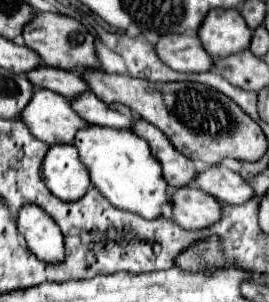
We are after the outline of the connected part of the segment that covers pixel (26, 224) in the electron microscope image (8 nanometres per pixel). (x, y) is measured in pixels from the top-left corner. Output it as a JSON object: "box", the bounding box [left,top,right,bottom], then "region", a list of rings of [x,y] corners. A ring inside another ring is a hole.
{"box":[18,206,64,264],"region":[[[24,206],[18,216],[18,230],[38,260],[48,264],[64,262],[64,236],[40,208]]]}

